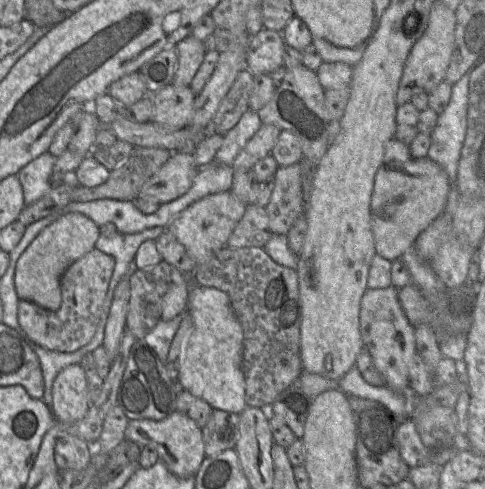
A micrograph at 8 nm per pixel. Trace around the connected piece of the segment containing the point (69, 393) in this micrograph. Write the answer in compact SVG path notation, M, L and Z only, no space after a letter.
M71 364L55 377L51 391L51 411L59 423L81 420L89 409L87 380L80 364Z

